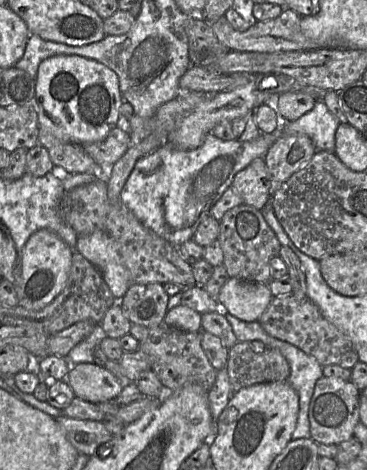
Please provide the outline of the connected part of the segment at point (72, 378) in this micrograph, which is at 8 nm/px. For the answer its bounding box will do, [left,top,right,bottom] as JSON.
[65,363,123,404]

